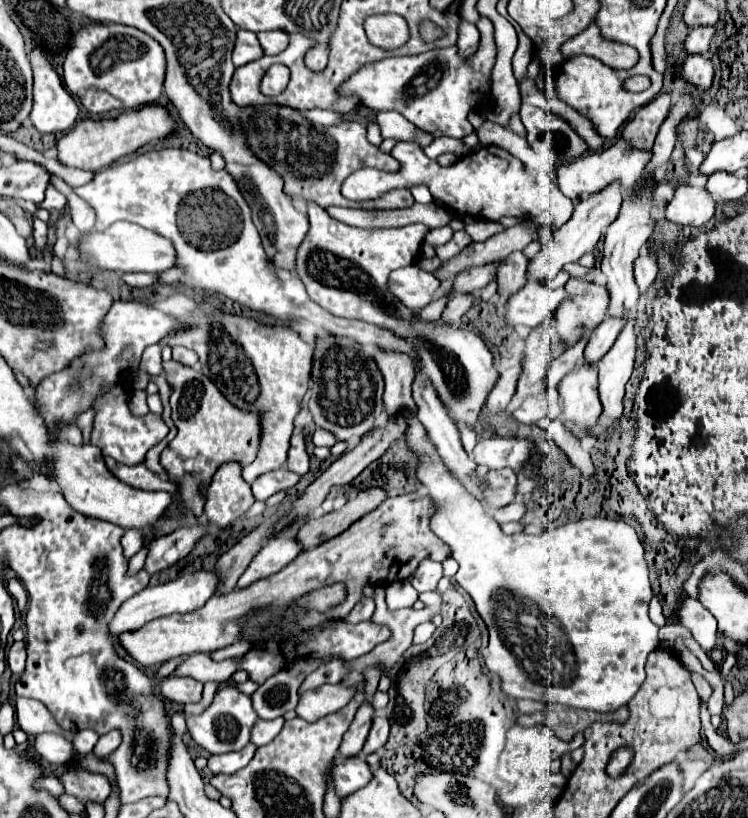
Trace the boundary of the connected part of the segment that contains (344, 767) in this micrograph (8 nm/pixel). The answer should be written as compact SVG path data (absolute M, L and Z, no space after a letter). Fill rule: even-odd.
M355 756L355 758L341 760L335 766L333 778L335 778L337 796L345 798L345 794L353 794L353 790L361 790L361 786L367 786L373 776L363 756Z

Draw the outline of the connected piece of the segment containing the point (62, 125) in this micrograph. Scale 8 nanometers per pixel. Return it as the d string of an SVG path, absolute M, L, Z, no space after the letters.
M23 28L23 36L31 48L31 66L33 66L33 78L35 78L35 84L33 84L33 110L31 110L31 122L33 126L39 130L39 132L65 132L69 128L75 126L75 120L77 120L77 114L79 114L79 108L75 104L75 100L71 98L71 94L65 90L65 86L61 84L61 78L59 74L55 72L55 68L51 66L51 62L47 60L43 48L33 40L33 34Z

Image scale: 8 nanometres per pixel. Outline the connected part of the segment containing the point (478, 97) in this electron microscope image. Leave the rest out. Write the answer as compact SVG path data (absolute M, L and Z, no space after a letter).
M479 18L477 30L481 34L479 48L469 58L459 56L457 46L435 48L417 56L385 58L371 66L363 66L341 86L339 92L357 94L361 98L361 104L377 112L397 110L423 132L431 134L433 124L443 136L465 138L473 132L467 116L477 108L487 108L491 102L489 80L495 64L493 26L487 18Z

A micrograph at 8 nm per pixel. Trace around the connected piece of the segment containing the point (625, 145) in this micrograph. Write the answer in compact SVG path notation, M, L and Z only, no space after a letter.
M617 140L615 144L611 144L607 150L601 152L593 152L589 156L581 156L577 158L573 164L561 166L559 168L559 188L565 196L569 196L575 204L579 202L579 198L587 198L593 192L599 192L601 188L605 188L607 184L619 180L621 188L631 188L637 178L643 174L643 168L647 166L649 158L651 158L651 150L639 150L635 152L635 146L631 142L625 140Z

